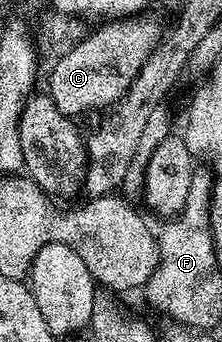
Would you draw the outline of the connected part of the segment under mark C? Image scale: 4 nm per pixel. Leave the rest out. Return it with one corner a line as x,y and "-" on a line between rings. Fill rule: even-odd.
123,17
104,23
107,23
104,27
97,28
83,39
81,37
67,51
62,52
49,73
47,93
55,108
67,118
76,118
75,115
101,105
112,106
130,88
162,37
161,27
151,27
151,17
143,17
140,20
139,17

